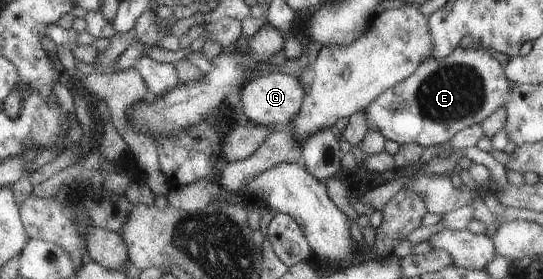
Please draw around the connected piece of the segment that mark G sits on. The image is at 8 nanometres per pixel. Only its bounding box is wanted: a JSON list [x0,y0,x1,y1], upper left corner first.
[239,72,305,129]

